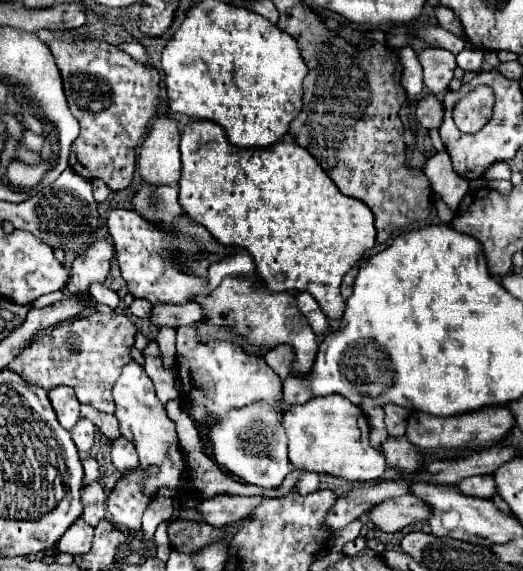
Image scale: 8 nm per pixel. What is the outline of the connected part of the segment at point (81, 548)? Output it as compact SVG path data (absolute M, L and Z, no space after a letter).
M82 517L70 525L70 529L64 533L64 537L58 541L58 551L60 553L70 553L70 555L82 555L90 551L92 545L92 527L82 521Z

